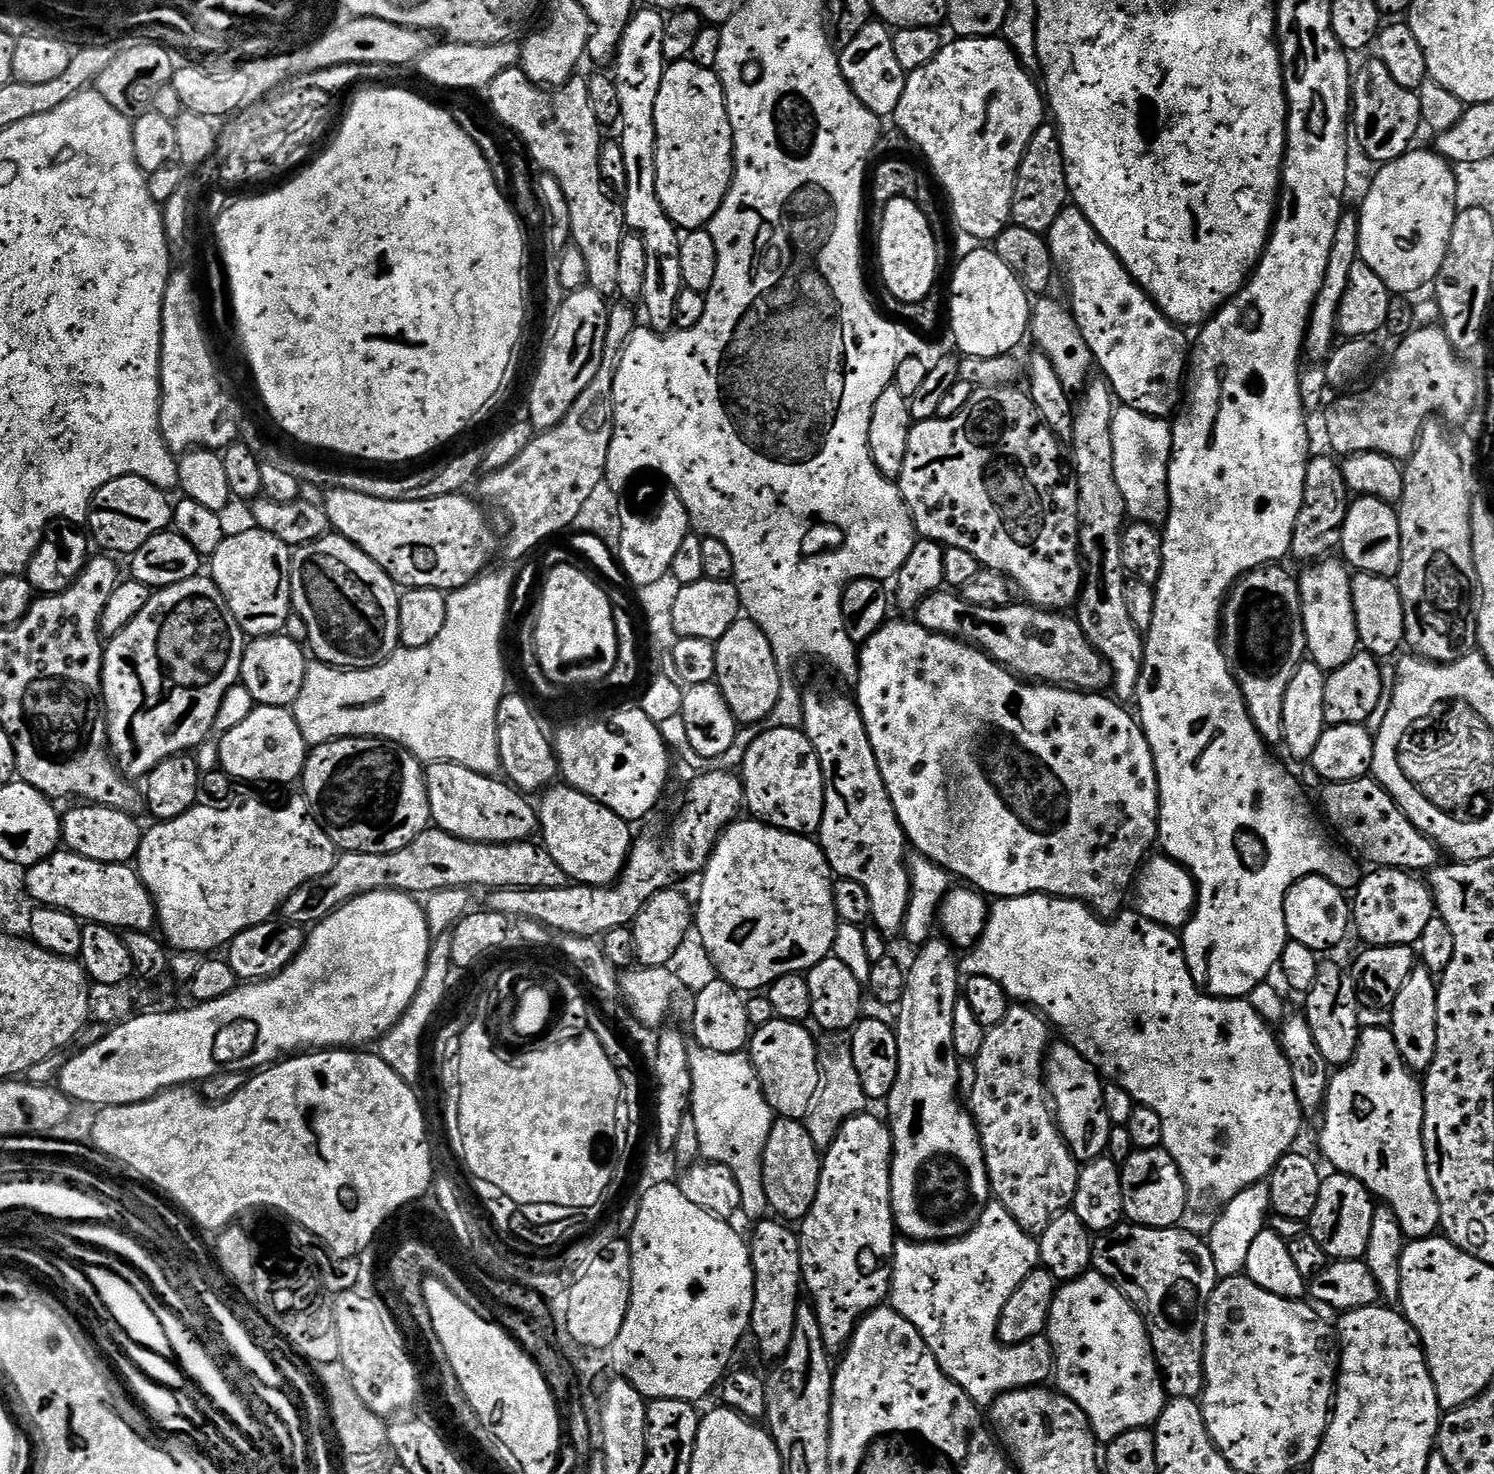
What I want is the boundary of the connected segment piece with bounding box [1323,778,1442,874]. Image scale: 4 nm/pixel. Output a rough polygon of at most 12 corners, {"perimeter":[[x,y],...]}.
{"perimeter":[[1375,778],[1323,787],[1335,835],[1369,865],[1420,874],[1436,843]]}

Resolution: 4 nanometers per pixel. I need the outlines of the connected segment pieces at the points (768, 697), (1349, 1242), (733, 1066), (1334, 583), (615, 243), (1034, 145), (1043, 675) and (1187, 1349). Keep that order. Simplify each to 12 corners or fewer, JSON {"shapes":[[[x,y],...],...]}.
{"shapes":[[[741,618],[716,641],[715,683],[741,725],[786,684],[766,634]],[[1325,1175],[1307,1231],[1332,1260],[1363,1260],[1377,1205]],[[690,1051],[700,1155],[732,1171],[743,1215],[770,1208],[774,1113],[744,1052]],[[1340,558],[1298,579],[1311,663],[1330,673],[1360,648],[1353,573]],[[588,80],[531,82],[486,95],[562,186],[588,287],[618,293],[624,206],[600,177]],[[1045,122],[1016,171],[1011,223],[1045,234],[1069,207],[1060,131]],[[959,591],[915,610],[1032,682],[1103,693],[1107,661],[1080,621]],[[1122,1222],[1092,1268],[1148,1328],[1165,1393],[1204,1390],[1218,1283],[1184,1226]]]}

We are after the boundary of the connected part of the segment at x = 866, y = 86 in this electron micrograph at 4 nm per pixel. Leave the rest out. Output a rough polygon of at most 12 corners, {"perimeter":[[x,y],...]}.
{"perimeter":[[871,22],[839,53],[858,102],[895,117],[908,73],[893,29]]}

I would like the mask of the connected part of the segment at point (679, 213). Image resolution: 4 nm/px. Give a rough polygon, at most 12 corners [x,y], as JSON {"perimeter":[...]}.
{"perimeter":[[664,69],[658,202],[680,230],[718,214],[736,170],[719,76]]}

